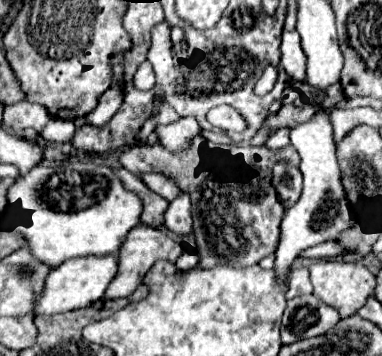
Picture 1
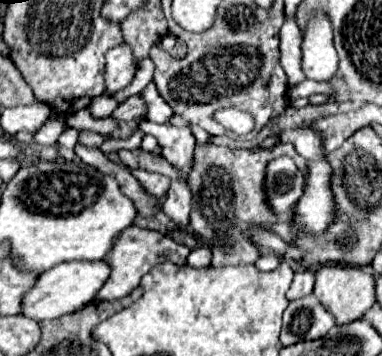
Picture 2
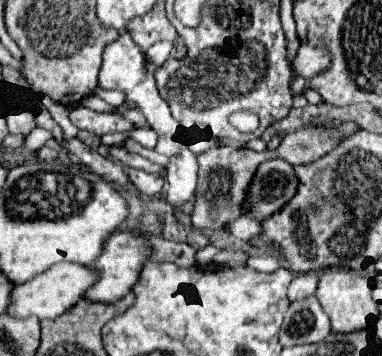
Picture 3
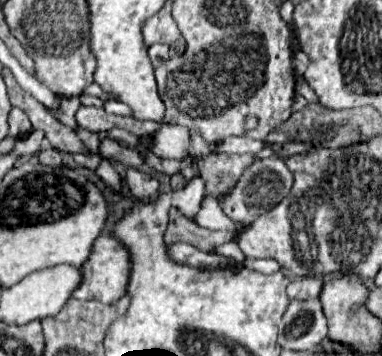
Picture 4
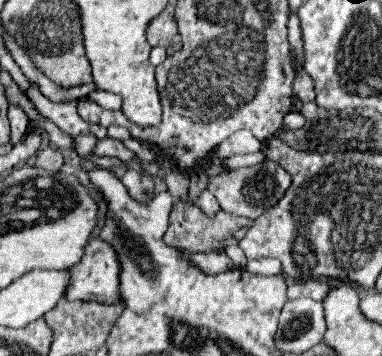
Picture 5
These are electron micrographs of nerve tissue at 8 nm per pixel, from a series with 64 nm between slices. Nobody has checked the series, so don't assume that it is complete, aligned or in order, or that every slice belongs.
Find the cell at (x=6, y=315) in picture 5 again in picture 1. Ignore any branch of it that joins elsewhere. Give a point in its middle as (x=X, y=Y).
(x=74, y=284)

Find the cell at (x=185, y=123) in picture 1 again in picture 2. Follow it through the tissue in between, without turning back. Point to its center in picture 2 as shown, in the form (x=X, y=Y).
(x=178, y=144)

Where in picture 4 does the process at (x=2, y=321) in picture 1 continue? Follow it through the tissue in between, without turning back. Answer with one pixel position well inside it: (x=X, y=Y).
(x=18, y=350)

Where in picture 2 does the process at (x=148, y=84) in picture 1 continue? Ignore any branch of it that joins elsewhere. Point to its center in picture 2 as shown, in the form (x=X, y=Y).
(x=145, y=73)

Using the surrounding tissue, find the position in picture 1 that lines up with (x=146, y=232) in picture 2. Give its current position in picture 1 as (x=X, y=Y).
(x=146, y=232)

